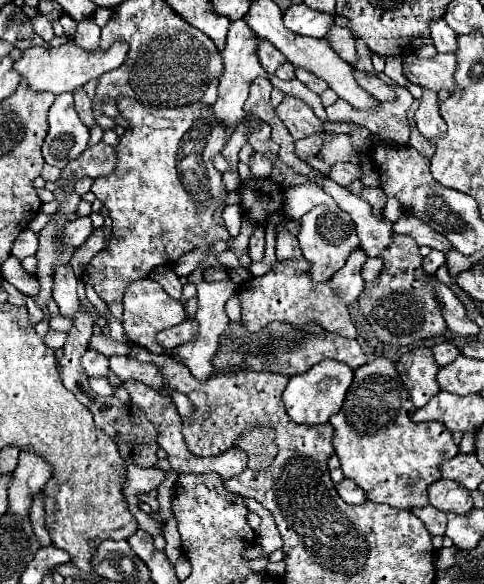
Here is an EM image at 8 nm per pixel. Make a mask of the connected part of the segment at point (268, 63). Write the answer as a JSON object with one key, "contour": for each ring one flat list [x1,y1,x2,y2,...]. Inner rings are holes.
{"contour":[[259,40,257,44,257,56,259,56,259,62,261,66,267,70,267,72,275,72,279,64,283,64,283,54,273,48,273,44,269,44,267,40]]}

